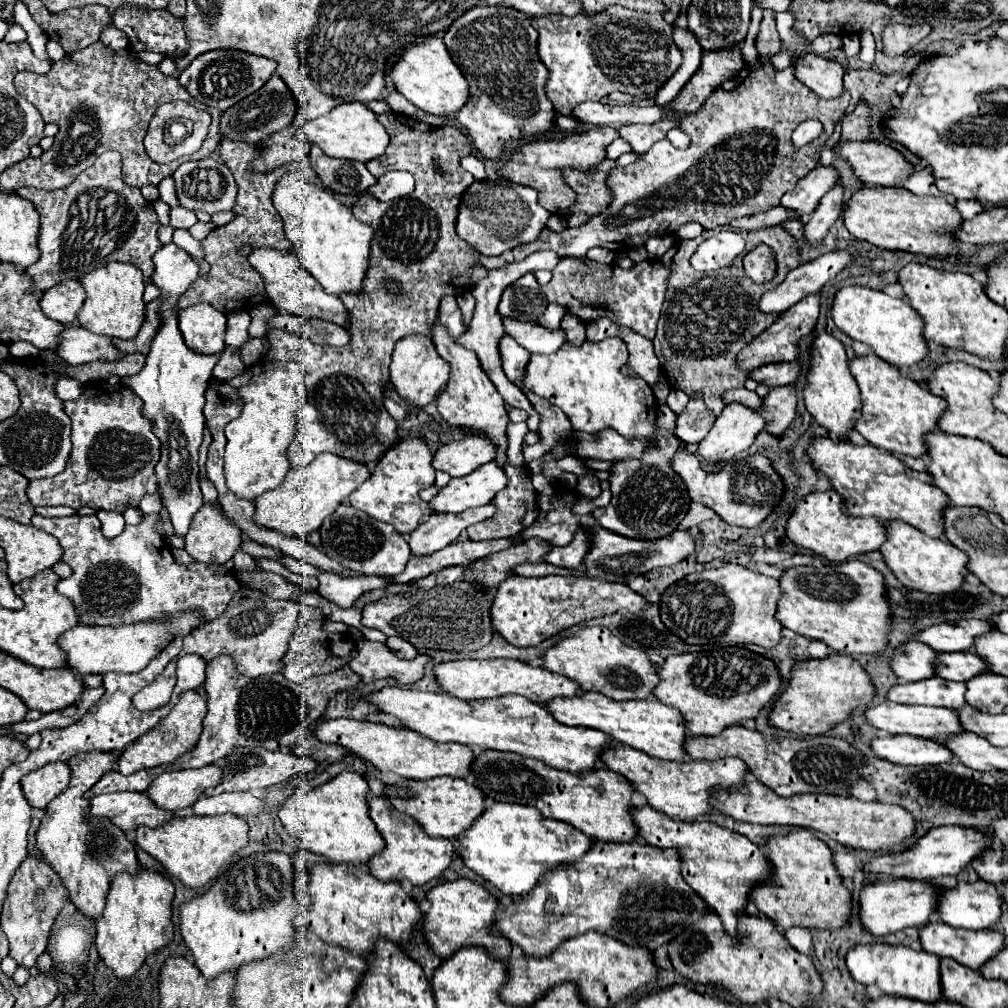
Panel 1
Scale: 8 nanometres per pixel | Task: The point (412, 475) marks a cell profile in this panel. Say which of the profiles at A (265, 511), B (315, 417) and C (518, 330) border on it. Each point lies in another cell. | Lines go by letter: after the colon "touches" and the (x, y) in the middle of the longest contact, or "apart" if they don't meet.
A: touches (359, 485)
B: touches (384, 452)
C: apart

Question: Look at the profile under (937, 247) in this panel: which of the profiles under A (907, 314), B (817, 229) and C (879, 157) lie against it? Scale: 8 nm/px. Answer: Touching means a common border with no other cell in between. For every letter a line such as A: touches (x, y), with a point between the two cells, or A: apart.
A: apart
B: touches (841, 210)
C: touches (882, 185)

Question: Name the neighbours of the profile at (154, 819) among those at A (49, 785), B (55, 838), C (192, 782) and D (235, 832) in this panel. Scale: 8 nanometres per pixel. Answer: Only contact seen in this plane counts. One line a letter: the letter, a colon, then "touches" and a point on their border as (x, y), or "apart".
A: apart
B: touches (105, 818)
C: touches (157, 804)
D: touches (156, 826)

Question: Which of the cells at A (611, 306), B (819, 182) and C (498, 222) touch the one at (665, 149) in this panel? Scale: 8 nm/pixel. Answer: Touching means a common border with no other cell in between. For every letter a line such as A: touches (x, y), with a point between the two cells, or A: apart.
A: touches (573, 255)
B: touches (796, 184)
C: touches (528, 242)

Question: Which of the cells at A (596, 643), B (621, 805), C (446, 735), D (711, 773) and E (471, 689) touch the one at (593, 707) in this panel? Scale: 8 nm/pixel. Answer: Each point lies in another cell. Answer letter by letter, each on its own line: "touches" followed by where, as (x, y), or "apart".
A: touches (616, 699)
B: apart
C: touches (577, 725)
D: touches (647, 753)
E: touches (561, 696)

